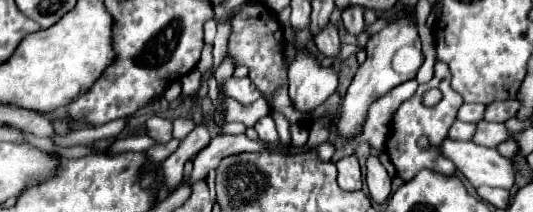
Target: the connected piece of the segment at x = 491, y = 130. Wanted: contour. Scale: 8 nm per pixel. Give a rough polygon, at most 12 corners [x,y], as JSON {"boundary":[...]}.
{"boundary":[[482,120],[472,140],[482,146],[498,146],[508,140],[504,124]]}

